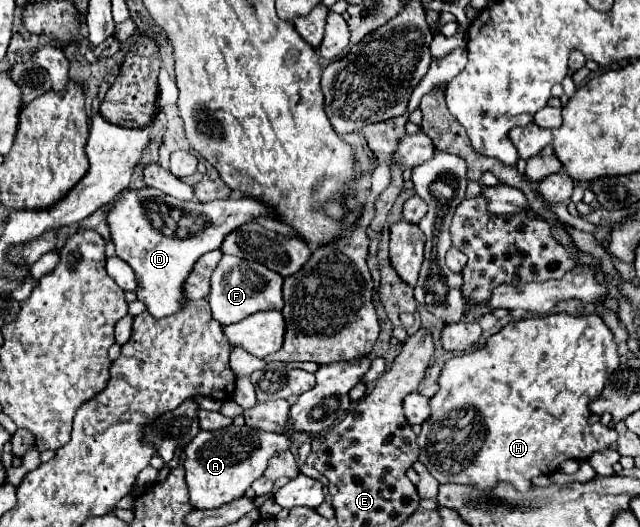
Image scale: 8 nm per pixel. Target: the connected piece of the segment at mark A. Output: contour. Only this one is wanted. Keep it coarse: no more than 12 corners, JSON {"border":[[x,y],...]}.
{"border":[[225,427],[185,445],[195,509],[245,495],[287,435]]}

